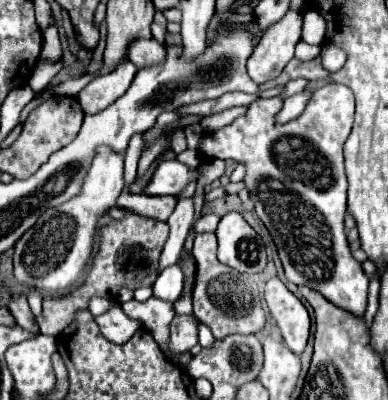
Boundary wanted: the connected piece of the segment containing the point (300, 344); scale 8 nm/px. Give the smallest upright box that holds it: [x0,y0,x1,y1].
[264,278,310,356]

